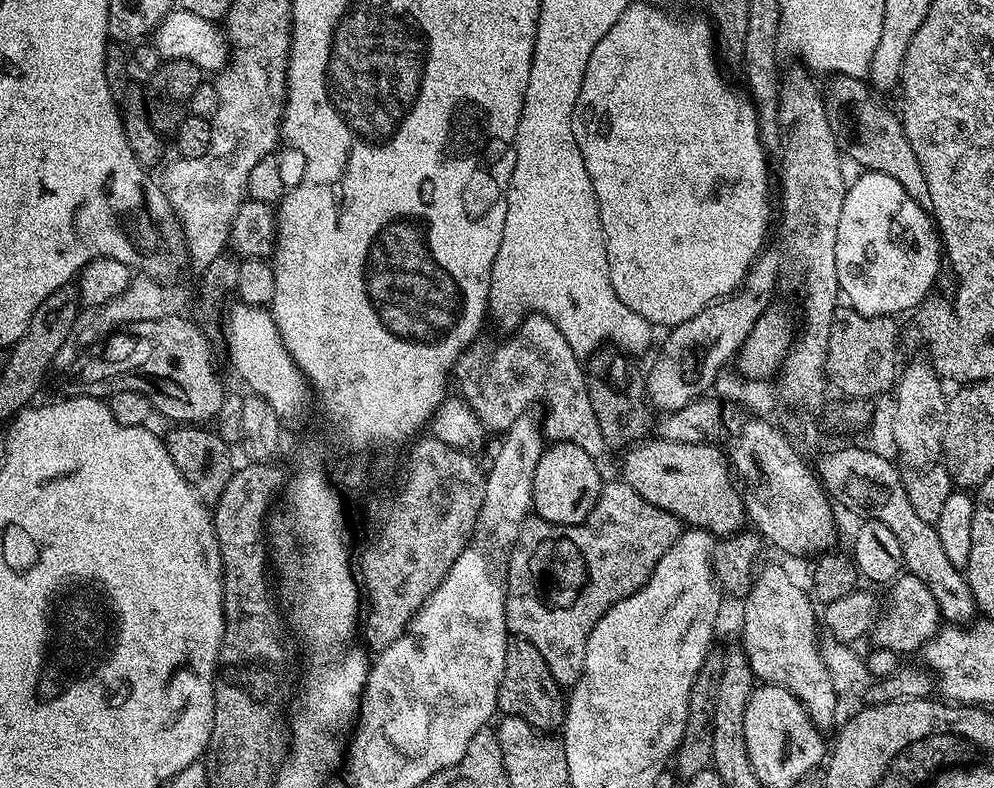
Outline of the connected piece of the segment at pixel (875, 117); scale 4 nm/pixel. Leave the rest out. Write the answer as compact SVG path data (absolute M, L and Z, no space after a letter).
M839 75L833 80L835 82L831 84L828 96L826 92L827 107L834 111L852 103L852 112L858 116L859 124L856 132L860 135L860 143L843 143L841 153L847 159L849 157L854 160L861 169L888 174L910 194L921 208L931 209L930 190L927 189L924 173L920 168L912 143L906 138L903 121L897 115L895 117L884 105L872 104L864 88L865 83L859 77Z

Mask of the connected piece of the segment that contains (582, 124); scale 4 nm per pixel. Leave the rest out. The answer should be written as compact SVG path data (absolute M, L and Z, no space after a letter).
M629 3L628 9L620 15L618 22L614 22L614 26L610 26L610 30L606 30L606 34L598 42L598 46L594 46L594 54L590 54L590 62L586 62L586 70L582 78L582 86L580 93L576 99L576 109L572 115L572 135L574 143L580 149L586 170L590 174L590 182L594 186L594 194L597 196L598 210L601 214L602 230L605 231L606 250L608 251L608 265L610 266L610 282L614 286L614 290L618 294L618 298L622 298L622 302L626 306L630 306L630 310L634 310L634 314L642 314L642 318L649 320L653 326L660 324L668 324L667 326L675 326L686 322L690 318L694 318L699 312L703 312L705 308L715 305L723 296L731 297L744 283L744 277L748 274L748 268L756 261L756 255L760 249L765 247L768 236L768 223L771 222L772 216L774 220L774 200L768 197L768 168L770 172L770 156L765 152L763 144L759 138L759 123L756 120L756 109L743 96L739 96L730 85L724 81L724 76L720 73L720 68L716 65L718 59L717 49L714 47L714 32L704 20L675 20L663 7L652 4L636 4Z

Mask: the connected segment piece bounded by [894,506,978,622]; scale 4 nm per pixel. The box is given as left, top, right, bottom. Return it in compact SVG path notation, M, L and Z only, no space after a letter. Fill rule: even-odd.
M912 506L904 508L904 516L896 512L894 534L898 534L898 542L902 546L904 568L920 579L930 590L930 594L934 594L943 619L948 622L964 622L962 620L968 619L971 621L977 615L978 609L974 594L968 585L968 577L961 569L956 568L953 562L950 562L949 555L942 550L941 539L936 536L936 525L922 522L922 518L918 518Z

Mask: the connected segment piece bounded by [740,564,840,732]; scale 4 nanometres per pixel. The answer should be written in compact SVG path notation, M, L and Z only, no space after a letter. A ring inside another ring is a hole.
M778 564L763 565L744 598L742 610L742 641L740 646L747 655L753 675L763 683L778 685L788 689L803 702L804 708L811 716L817 728L826 732L833 724L838 710L840 694L833 685L829 671L820 656L819 643L816 644L816 626L818 616L812 608L811 597L794 582L789 572Z

